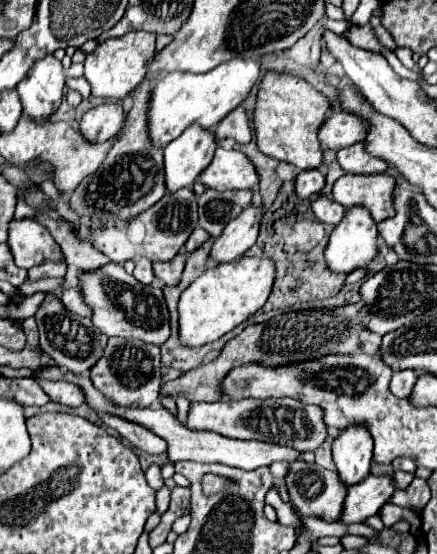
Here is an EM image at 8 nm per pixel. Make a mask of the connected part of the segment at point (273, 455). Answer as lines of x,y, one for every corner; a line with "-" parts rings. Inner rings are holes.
52,365
52,367
46,367
44,371
38,373
38,379
44,381
44,379
68,379
68,381
74,381
82,387
84,395
86,395
86,403
96,409
96,411
104,411
104,413
112,413
112,415
120,415
128,421
134,421
134,423
140,423
144,425
146,429
150,429
152,433
156,433
158,437
166,439
168,441
168,458
172,464
178,461
202,461
202,463
224,463
224,465
230,465
230,467
240,467
240,469
258,469
258,467
264,467
264,465
270,465
274,461
294,461
298,459
298,451
292,449
292,447
282,447
282,445
274,445
274,443
262,443
262,441
240,441
240,439
230,439
230,437
222,437
222,435
216,435
214,431
188,431
188,427
184,427
184,423
174,417
168,409
164,407
144,407
144,409
124,409
124,407
116,407
112,405
98,389
94,389
92,381
86,377
86,375
74,375
74,373
64,373

